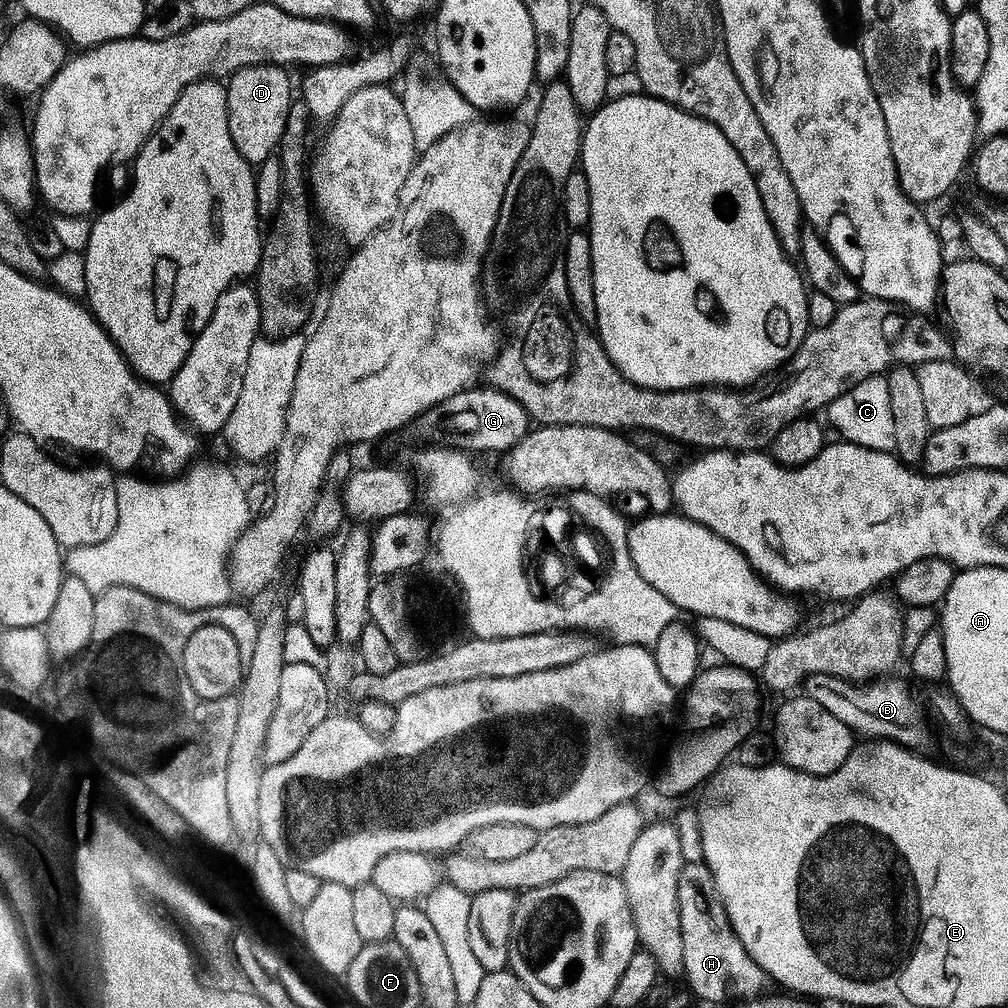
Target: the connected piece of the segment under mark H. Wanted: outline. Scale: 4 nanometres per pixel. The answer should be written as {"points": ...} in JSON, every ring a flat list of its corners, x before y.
{"points":[[685,863,684,873,678,882,678,910,682,926,682,962,684,963,682,976,683,979,688,979,687,987,697,1001,709,1000,712,1004,724,1004,727,1000,733,1000,733,1002,751,1000,752,997,761,995,767,989,764,987,769,987,770,981,762,970,762,966,758,966,758,962,750,958,746,946,742,946,742,942,734,934,707,864]]}

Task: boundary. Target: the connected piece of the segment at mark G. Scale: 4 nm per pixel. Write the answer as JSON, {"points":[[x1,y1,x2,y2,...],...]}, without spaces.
{"points":[[491,386,476,387,465,391,466,410,456,413,454,419,450,418,444,424,446,433,454,433,453,447,469,454,477,454,476,452,502,454,511,451,512,447,531,429,531,417,516,399,510,398,505,392]]}

